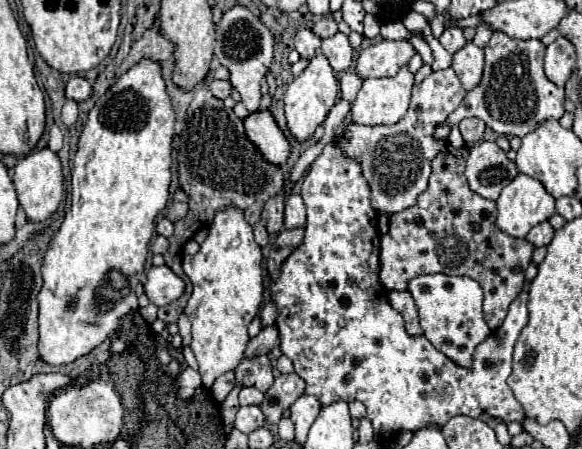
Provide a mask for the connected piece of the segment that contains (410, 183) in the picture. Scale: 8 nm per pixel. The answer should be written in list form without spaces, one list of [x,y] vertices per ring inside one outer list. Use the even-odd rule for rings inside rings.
[[[452,68],[432,72],[420,84],[412,88],[412,102],[402,120],[394,126],[360,126],[350,122],[344,128],[344,138],[338,142],[342,154],[356,160],[362,166],[364,178],[370,186],[370,202],[378,214],[396,214],[416,204],[418,196],[428,188],[430,162],[446,146],[434,138],[436,126],[444,124],[446,118],[460,106],[466,90]]]

